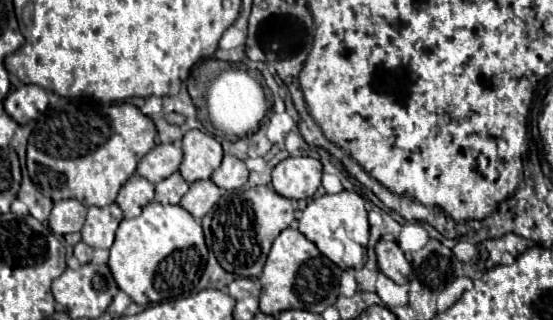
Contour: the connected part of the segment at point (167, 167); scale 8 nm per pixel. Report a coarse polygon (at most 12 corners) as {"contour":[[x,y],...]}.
{"contour":[[181,140],[160,142],[137,164],[157,184],[179,170]]}

